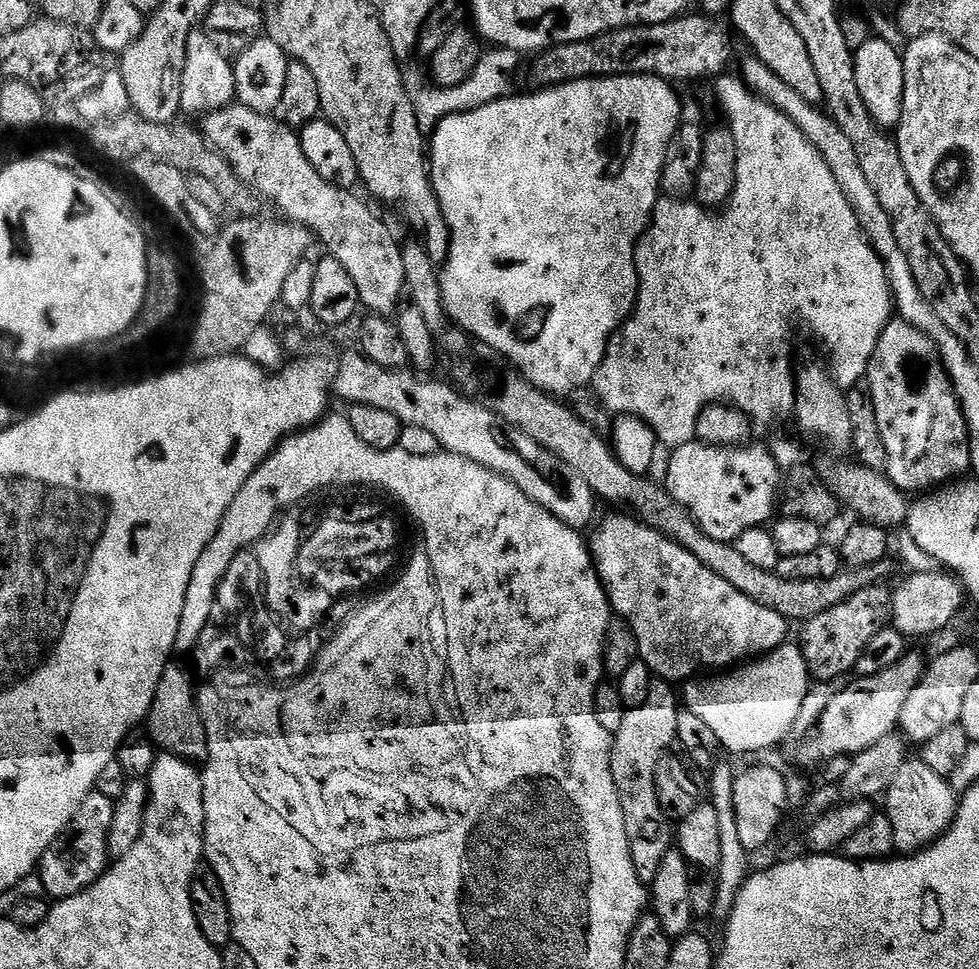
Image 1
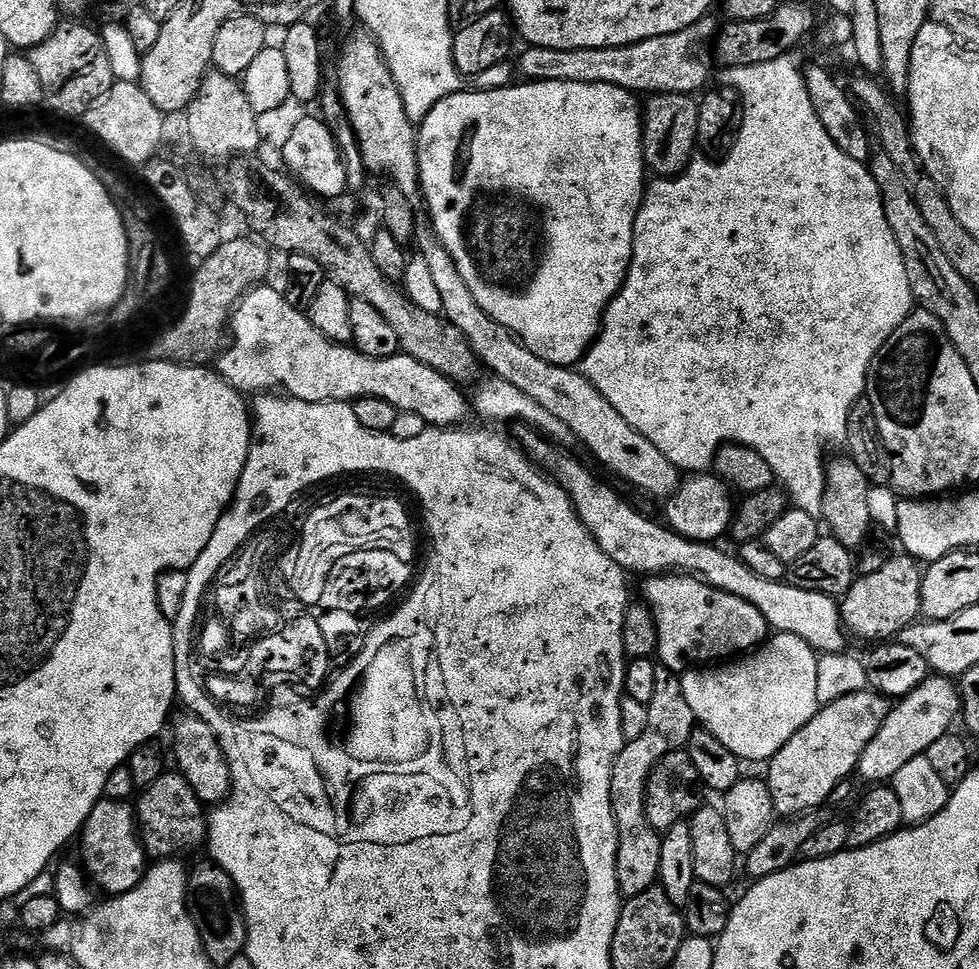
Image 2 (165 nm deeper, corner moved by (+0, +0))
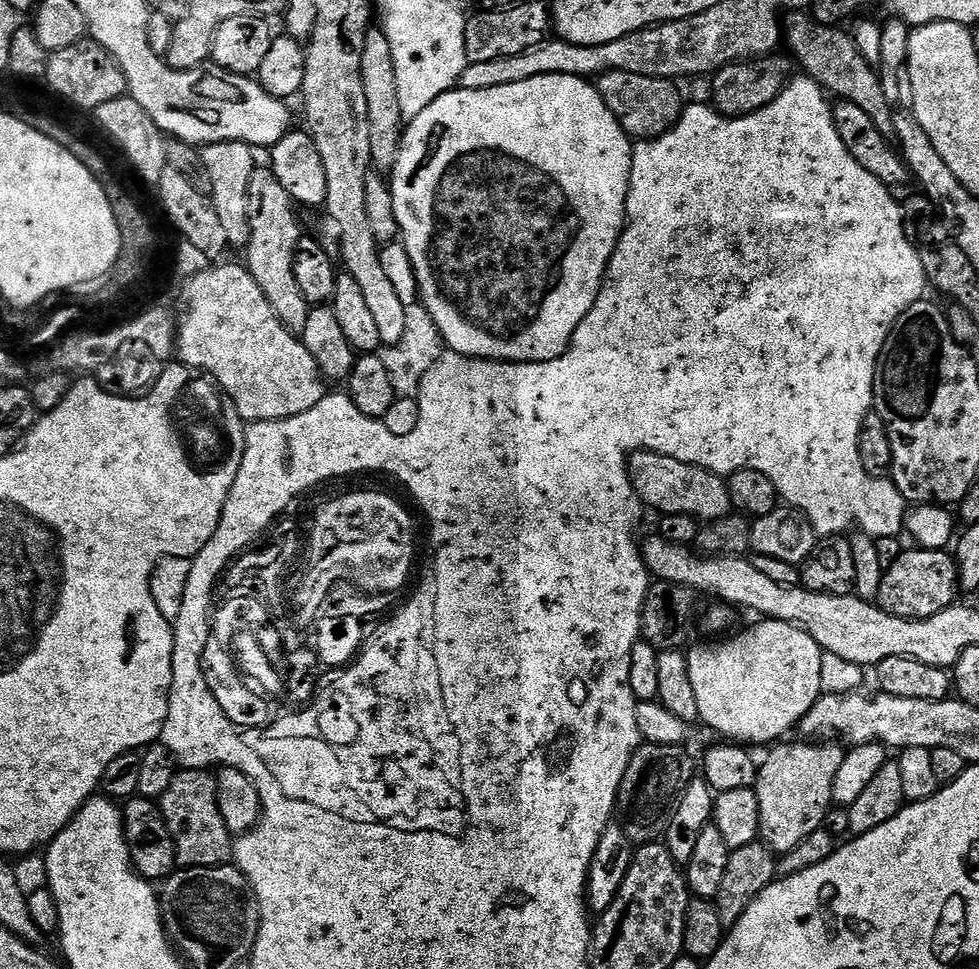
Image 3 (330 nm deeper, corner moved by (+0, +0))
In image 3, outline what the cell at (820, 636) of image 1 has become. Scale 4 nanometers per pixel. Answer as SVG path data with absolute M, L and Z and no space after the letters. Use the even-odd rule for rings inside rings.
M913 547L913 552L904 552L884 569L882 586L875 603L884 612L903 620L925 620L957 603L956 592L960 576L956 573L953 553L938 548Z

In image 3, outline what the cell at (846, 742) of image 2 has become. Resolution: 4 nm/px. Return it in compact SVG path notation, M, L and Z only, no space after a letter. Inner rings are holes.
M781 743L776 746L781 748L773 747L773 752L758 764L760 773L755 789L760 815L760 840L776 854L794 850L802 838L810 838L810 834L823 829L827 812L834 804L834 777L844 761L845 749L839 743L800 743L804 744Z

